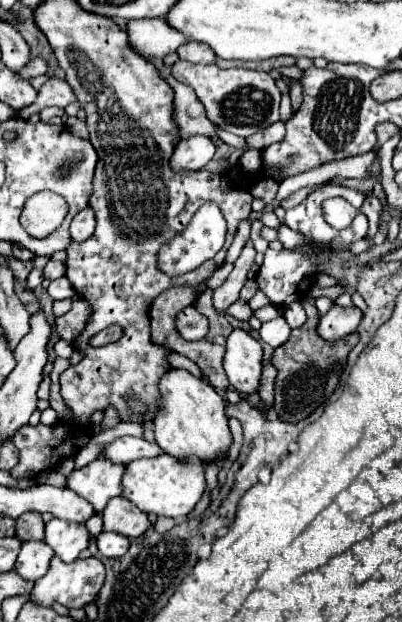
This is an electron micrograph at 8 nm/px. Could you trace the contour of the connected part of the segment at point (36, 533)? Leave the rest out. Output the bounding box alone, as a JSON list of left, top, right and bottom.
[16,511,44,541]

